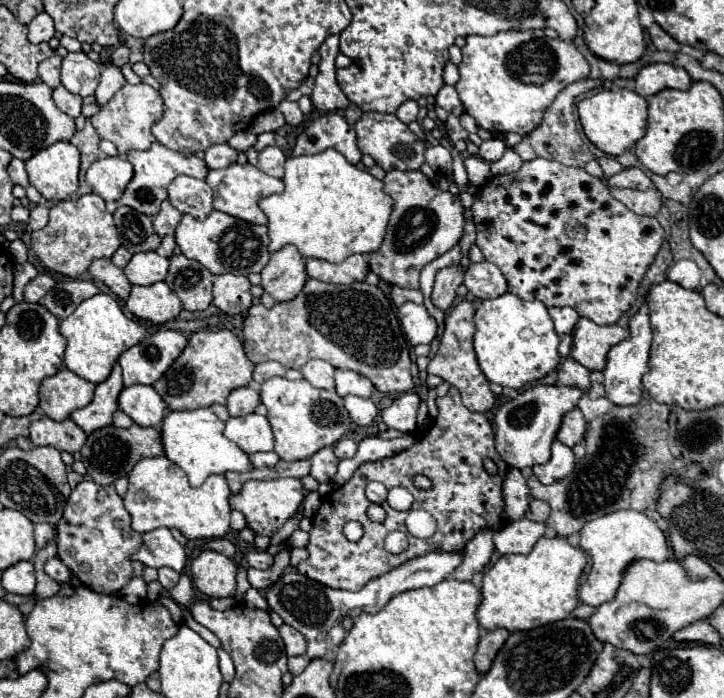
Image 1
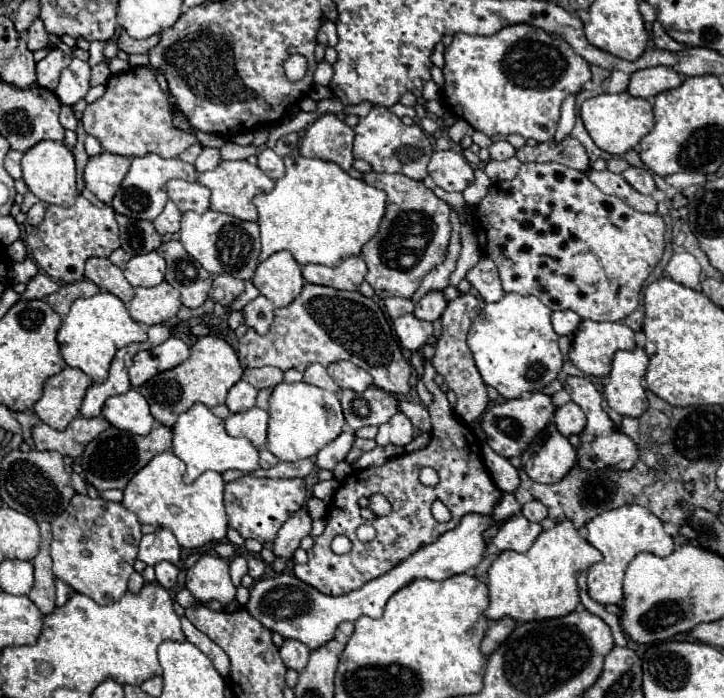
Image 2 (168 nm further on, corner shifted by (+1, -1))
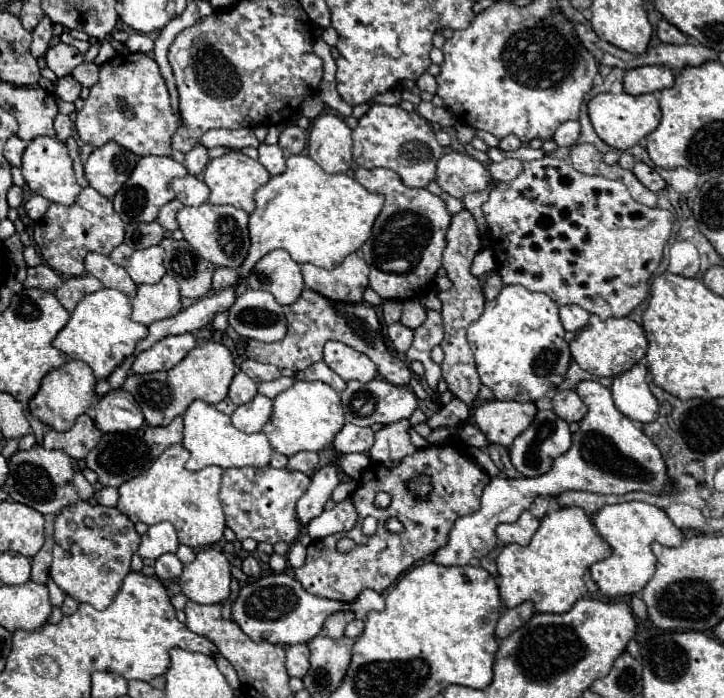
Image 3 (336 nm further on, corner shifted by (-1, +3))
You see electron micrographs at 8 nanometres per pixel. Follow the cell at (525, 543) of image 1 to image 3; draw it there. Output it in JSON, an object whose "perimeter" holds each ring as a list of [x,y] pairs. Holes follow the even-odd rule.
{"perimeter":[[[523,511],[521,517],[515,523],[503,523],[497,527],[499,541],[517,543],[517,545],[529,545],[533,533],[539,529],[539,519],[533,517],[529,511]]]}

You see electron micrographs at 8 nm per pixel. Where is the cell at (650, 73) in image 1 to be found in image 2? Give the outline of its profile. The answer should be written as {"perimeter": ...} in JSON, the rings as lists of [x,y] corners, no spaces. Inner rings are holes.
{"perimeter":[[[649,67],[649,69],[639,69],[637,73],[631,75],[629,83],[629,93],[633,97],[655,97],[661,91],[669,91],[681,85],[681,77],[675,69],[669,67]]]}

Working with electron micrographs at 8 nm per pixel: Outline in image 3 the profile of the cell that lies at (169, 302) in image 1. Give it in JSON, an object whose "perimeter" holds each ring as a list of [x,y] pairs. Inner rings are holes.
{"perimeter":[[[165,275],[155,285],[139,285],[139,291],[133,299],[133,315],[135,323],[149,327],[157,319],[173,317],[181,311],[181,295],[179,285],[171,275]]]}

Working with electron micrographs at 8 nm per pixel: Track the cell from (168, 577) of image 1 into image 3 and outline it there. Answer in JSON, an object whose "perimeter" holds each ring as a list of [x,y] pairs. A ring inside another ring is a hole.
{"perimeter":[[[167,553],[167,555],[161,555],[161,557],[157,559],[155,571],[157,571],[157,577],[159,577],[161,581],[169,583],[169,581],[173,581],[173,579],[177,579],[177,577],[181,575],[183,565],[181,565],[181,561],[177,559],[177,555],[169,555],[169,553]]]}

